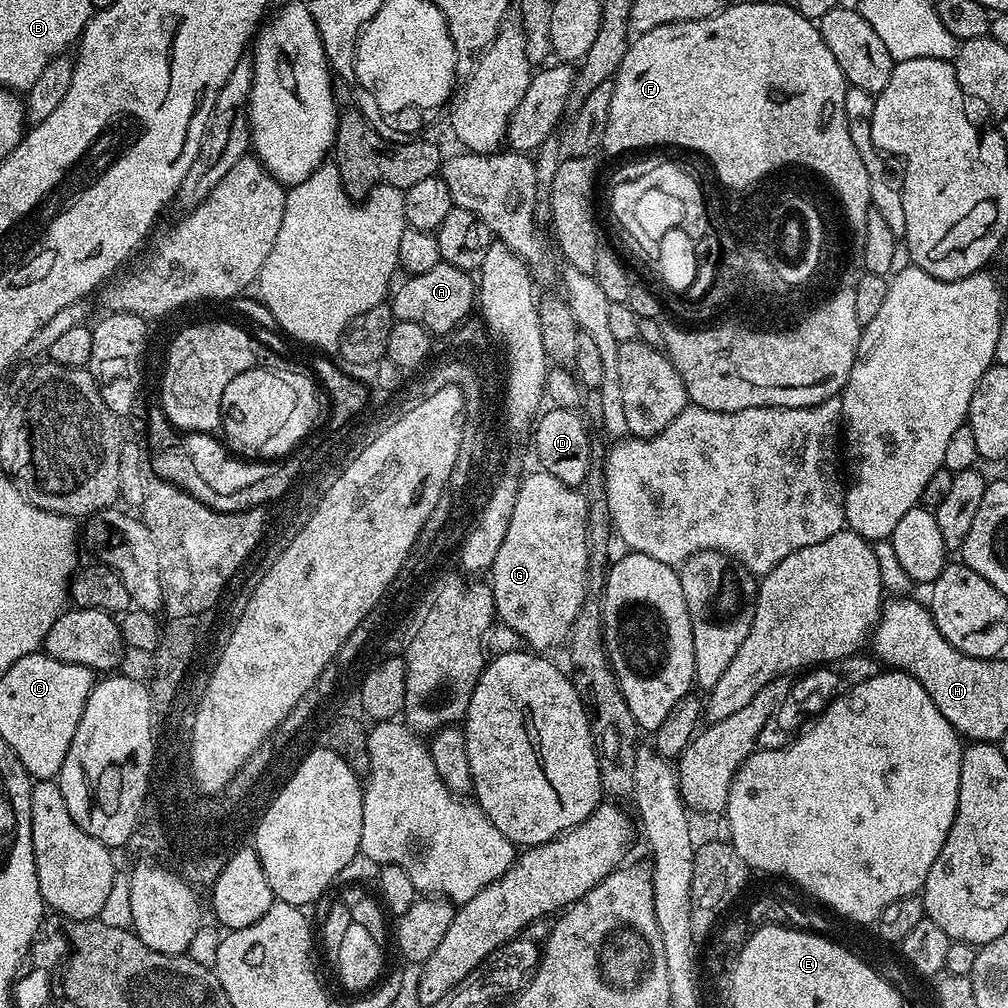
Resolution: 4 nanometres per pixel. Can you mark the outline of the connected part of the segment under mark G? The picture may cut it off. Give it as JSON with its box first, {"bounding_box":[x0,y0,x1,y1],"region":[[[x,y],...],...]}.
{"bounding_box":[490,472,587,650],"region":[[[548,472],[528,480],[520,491],[519,498],[506,530],[506,538],[498,550],[498,558],[494,558],[490,569],[490,587],[499,623],[506,628],[513,628],[529,649],[548,650],[544,648],[552,648],[555,644],[563,645],[567,641],[572,623],[578,618],[578,610],[586,599],[587,502],[580,488],[567,488]]]}

